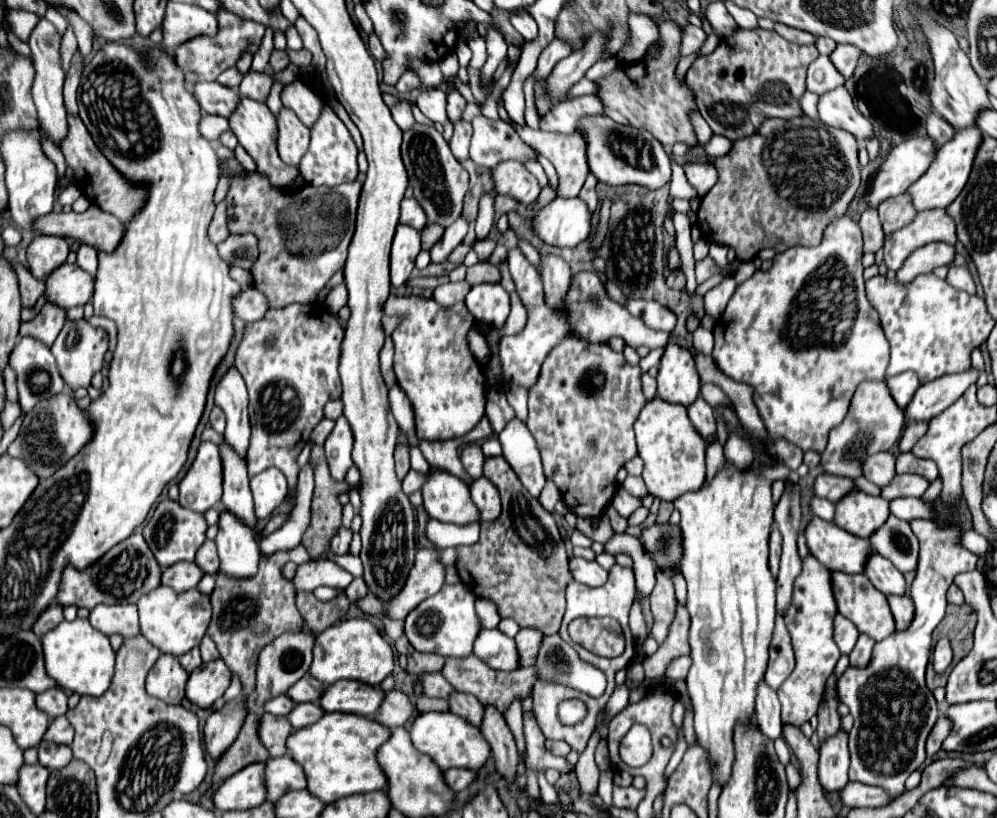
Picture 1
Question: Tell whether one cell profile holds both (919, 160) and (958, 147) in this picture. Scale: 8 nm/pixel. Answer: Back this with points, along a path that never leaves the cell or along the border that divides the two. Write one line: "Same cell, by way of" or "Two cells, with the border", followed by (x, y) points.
Two cells, with the border (904, 194), (905, 190), (929, 169), (932, 161), (937, 157), (938, 147)

